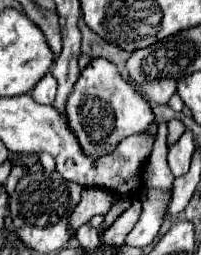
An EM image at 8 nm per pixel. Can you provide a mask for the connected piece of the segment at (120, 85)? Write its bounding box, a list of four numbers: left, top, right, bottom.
[67,59,153,157]

